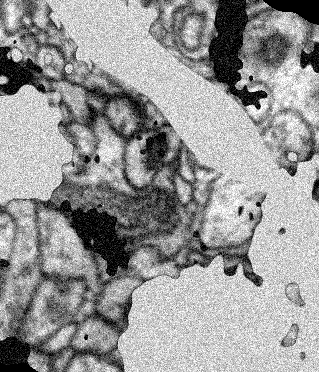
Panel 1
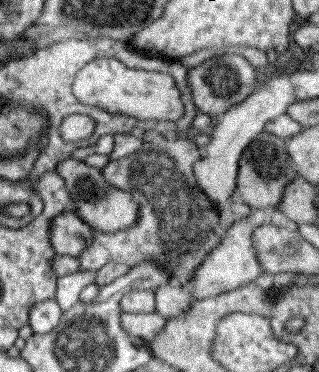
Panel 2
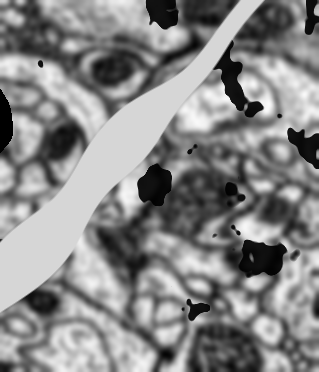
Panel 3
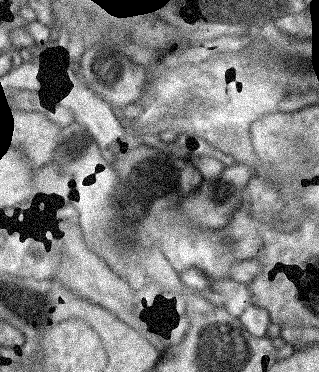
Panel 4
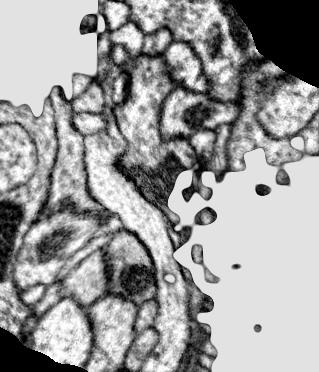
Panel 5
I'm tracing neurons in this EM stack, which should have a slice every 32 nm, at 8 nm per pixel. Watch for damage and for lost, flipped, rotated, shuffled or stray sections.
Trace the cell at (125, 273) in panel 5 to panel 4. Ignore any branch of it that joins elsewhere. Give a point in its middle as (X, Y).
(78, 153)

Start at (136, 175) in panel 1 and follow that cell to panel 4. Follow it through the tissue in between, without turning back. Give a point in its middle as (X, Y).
(211, 207)

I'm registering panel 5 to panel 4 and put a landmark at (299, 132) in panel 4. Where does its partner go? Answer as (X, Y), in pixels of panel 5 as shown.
(299, 99)

